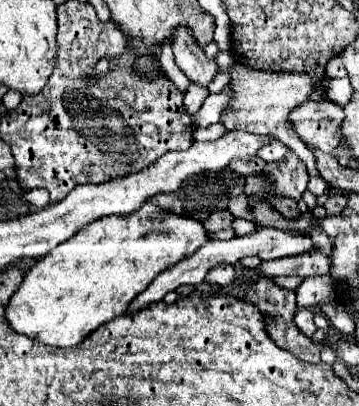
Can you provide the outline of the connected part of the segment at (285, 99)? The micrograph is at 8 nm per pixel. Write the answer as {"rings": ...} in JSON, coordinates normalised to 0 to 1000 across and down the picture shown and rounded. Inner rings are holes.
{"rings":[[[649,158],[638,167],[643,182],[643,222],[649,241],[638,246],[632,271],[616,281],[616,300],[627,305],[632,320],[688,320],[705,330],[755,330],[777,350],[788,350],[811,374],[822,374],[833,389],[844,389],[855,424],[872,433],[883,429],[877,389],[872,374],[850,360],[838,340],[827,340],[827,325],[816,325],[816,305],[805,305],[805,276],[827,266],[827,256],[844,256],[850,246],[866,241],[877,217],[894,217],[905,232],[916,222],[922,192],[905,187],[900,197],[877,202],[861,182],[850,177],[738,177],[738,172],[710,172],[677,158]]]}

